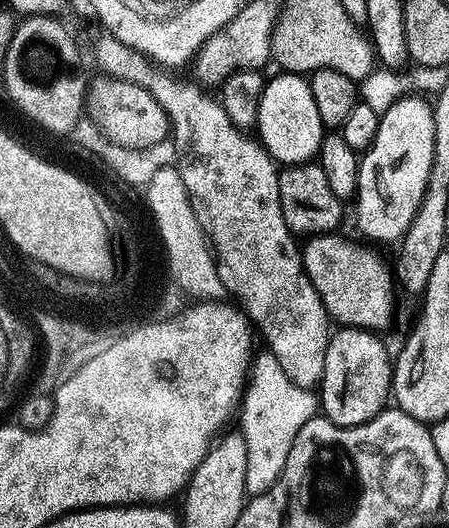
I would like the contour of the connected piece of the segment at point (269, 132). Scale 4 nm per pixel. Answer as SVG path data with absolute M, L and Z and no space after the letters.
M277 73L274 79L270 78L265 84L263 89L263 97L259 101L259 117L257 118L257 125L255 128L256 134L259 136L260 144L268 151L270 158L281 165L288 165L290 163L307 163L316 160L318 151L321 150L321 143L324 141L327 134L327 128L324 123L321 122L319 117L319 108L315 106L315 97L311 97L311 89L309 88L309 80L304 74L301 73Z

